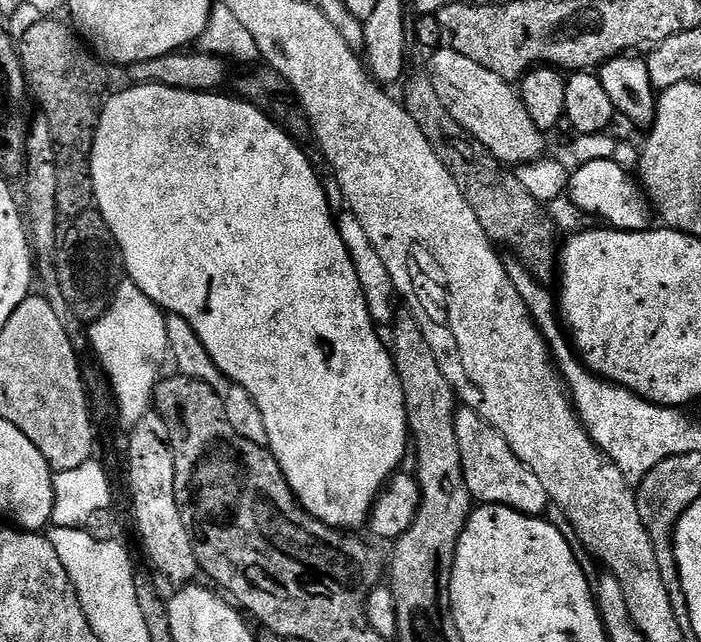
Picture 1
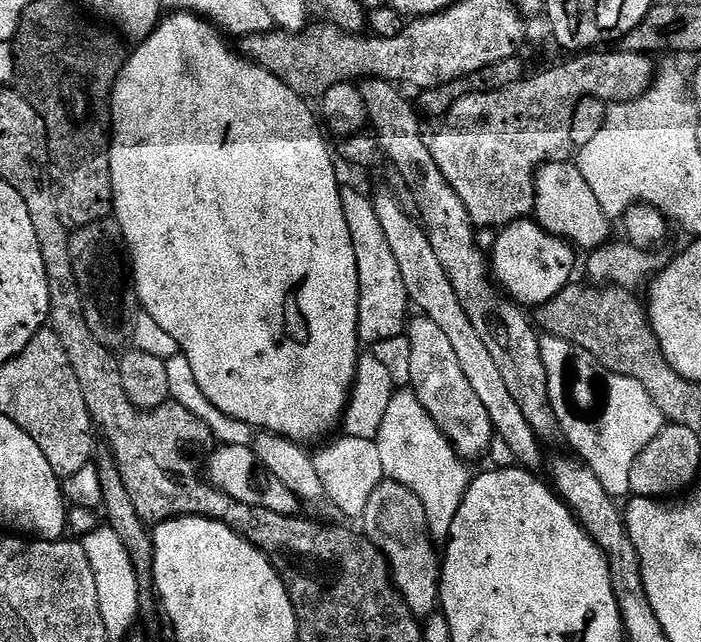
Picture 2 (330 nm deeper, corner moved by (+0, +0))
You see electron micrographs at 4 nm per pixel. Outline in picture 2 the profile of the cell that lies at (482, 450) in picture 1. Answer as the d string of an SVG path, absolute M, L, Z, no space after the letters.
M423 314L409 319L406 335L410 342L411 391L416 393L426 414L434 418L438 430L442 430L445 438L452 443L452 449L458 453L461 460L473 462L472 460L478 459L479 456L483 457L494 437L492 422L482 406L481 399L474 394L469 379L462 371L449 339L440 326Z

